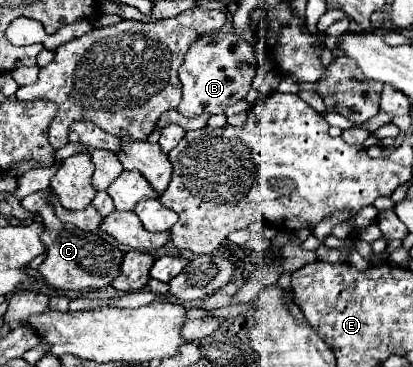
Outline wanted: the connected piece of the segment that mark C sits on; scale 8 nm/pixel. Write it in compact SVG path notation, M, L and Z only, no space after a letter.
M51 187L37 191L37 193L31 193L25 199L21 199L23 207L29 211L35 211L41 217L41 223L45 227L41 241L47 247L47 259L39 265L39 273L45 277L45 281L49 285L59 287L59 289L79 291L79 289L107 287L119 275L123 251L117 245L103 241L97 233L85 233L85 231L77 229L75 225L67 225L67 223L59 221L51 203L47 203L51 197L49 193L53 193Z

